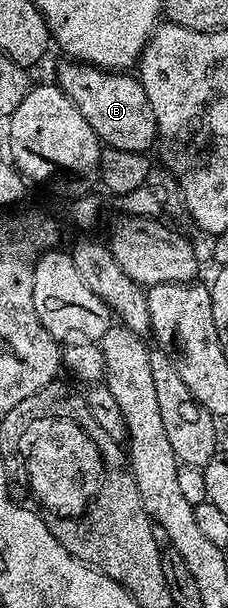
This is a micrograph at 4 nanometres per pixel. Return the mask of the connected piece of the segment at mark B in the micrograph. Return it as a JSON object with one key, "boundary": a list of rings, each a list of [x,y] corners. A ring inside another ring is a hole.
{"boundary":[[[68,60],[66,64],[56,71],[54,80],[60,91],[73,99],[77,111],[85,115],[85,123],[93,127],[104,146],[147,153],[150,145],[152,148],[156,144],[159,136],[157,119],[153,115],[153,107],[149,107],[149,95],[145,95],[145,87],[138,76],[127,71],[99,69],[82,61]]]}

